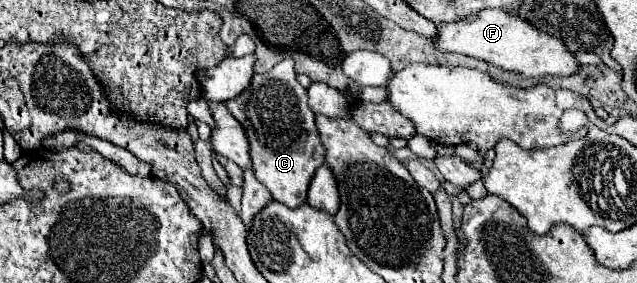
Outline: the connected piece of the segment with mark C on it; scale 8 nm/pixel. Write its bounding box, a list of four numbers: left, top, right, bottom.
[225,59,325,209]

